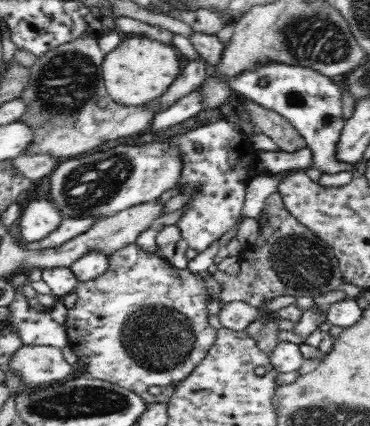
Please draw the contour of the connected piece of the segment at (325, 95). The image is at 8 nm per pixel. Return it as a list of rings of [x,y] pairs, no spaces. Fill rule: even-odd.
[[[175,35],[171,46],[177,47],[177,51],[188,61],[203,62],[207,79],[217,80],[225,84],[234,95],[244,96],[252,100],[254,104],[261,105],[266,111],[282,115],[303,136],[306,144],[312,149],[314,162],[310,167],[315,166],[323,173],[337,173],[352,169],[348,163],[338,163],[334,156],[346,120],[343,118],[343,86],[339,79],[323,75],[311,67],[283,62],[265,62],[265,60],[257,60],[252,68],[244,69],[237,75],[227,75],[205,60],[193,48],[190,39]]]

